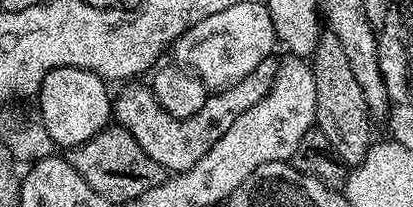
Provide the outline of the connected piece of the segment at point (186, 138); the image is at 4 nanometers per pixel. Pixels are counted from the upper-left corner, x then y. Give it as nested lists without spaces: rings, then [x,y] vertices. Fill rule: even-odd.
[[[258,75],[245,77],[243,81],[235,81],[227,84],[226,88],[221,91],[214,91],[207,96],[206,101],[200,107],[200,111],[196,111],[190,117],[174,117],[168,111],[164,111],[164,107],[154,98],[153,88],[149,84],[134,85],[138,83],[130,83],[125,86],[126,89],[122,94],[115,96],[112,101],[112,113],[116,118],[117,124],[127,129],[136,139],[136,143],[140,143],[140,147],[144,147],[144,151],[148,151],[148,155],[152,155],[152,159],[156,159],[156,163],[160,163],[171,174],[183,173],[192,168],[196,163],[200,163],[200,159],[204,159],[204,155],[208,155],[208,151],[214,146],[224,135],[224,131],[228,131],[228,127],[236,120],[248,107],[252,107],[261,97],[266,96],[268,88],[267,82],[261,81]]]

